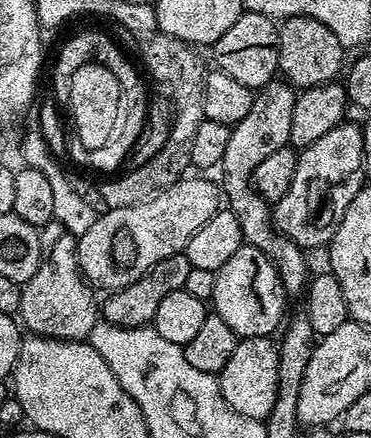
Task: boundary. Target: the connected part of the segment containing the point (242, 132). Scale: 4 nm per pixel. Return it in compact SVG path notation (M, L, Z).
M272 79L269 84L258 90L253 99L253 107L249 107L249 115L245 115L245 119L241 119L241 123L234 125L231 130L221 166L221 193L225 198L226 208L231 209L233 215L237 215L244 242L257 247L273 263L279 281L288 294L304 292L309 280L308 254L300 245L293 243L275 228L272 206L252 185L251 176L253 171L257 171L257 163L273 155L273 151L288 148L291 139L289 127L293 123L293 103L296 96L296 90L282 79Z

